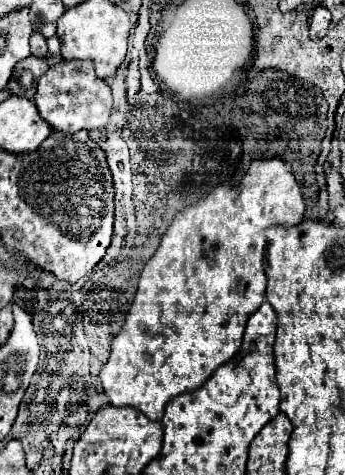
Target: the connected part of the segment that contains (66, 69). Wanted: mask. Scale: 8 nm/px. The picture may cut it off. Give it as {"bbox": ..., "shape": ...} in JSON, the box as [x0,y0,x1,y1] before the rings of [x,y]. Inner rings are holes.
{"bbox":[35,61,111,133],"shape":[[[61,61],[39,79],[35,103],[41,117],[63,133],[77,133],[79,129],[105,127],[111,113],[111,89],[93,71],[91,61]]]}

